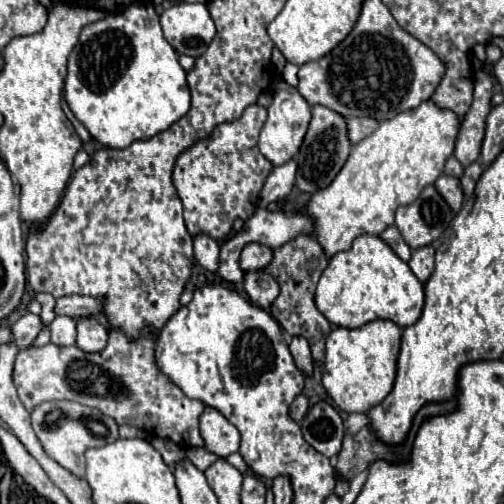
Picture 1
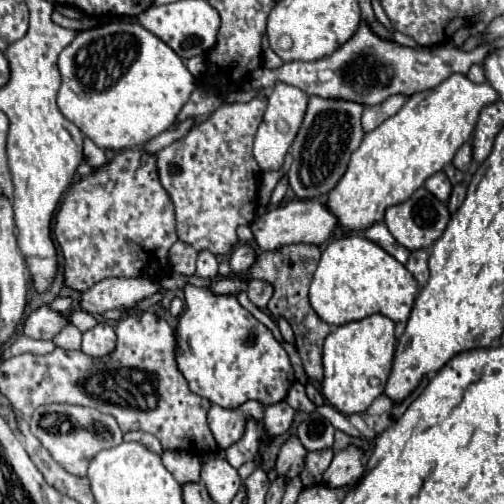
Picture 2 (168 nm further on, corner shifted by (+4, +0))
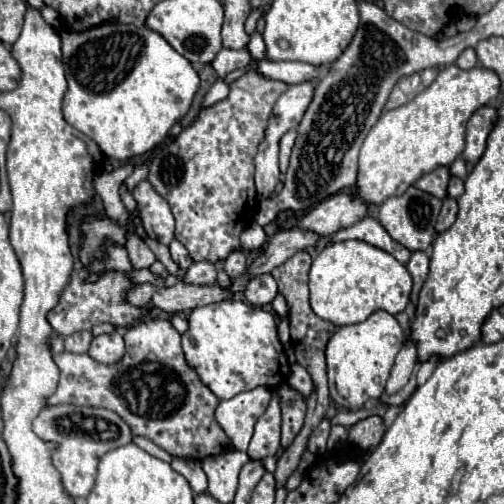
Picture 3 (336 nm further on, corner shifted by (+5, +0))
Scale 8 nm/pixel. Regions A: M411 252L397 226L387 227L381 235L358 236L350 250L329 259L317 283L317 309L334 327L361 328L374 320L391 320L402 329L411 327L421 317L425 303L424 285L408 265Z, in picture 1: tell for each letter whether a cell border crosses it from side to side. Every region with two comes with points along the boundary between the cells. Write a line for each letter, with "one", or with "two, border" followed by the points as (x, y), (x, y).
A: two, border (380, 235), (393, 250), (407, 263)

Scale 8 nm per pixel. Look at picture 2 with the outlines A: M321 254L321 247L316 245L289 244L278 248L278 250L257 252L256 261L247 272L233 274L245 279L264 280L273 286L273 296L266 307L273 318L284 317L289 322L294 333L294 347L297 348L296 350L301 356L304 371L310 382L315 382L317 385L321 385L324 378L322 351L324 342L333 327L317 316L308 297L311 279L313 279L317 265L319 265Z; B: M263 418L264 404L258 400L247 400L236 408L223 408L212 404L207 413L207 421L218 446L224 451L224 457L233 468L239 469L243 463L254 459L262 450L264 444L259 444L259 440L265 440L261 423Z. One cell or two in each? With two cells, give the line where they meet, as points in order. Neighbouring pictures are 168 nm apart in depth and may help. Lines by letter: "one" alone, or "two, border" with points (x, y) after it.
A: one
B: two, border (260, 422), (251, 419), (245, 425), (241, 437), (223, 450)

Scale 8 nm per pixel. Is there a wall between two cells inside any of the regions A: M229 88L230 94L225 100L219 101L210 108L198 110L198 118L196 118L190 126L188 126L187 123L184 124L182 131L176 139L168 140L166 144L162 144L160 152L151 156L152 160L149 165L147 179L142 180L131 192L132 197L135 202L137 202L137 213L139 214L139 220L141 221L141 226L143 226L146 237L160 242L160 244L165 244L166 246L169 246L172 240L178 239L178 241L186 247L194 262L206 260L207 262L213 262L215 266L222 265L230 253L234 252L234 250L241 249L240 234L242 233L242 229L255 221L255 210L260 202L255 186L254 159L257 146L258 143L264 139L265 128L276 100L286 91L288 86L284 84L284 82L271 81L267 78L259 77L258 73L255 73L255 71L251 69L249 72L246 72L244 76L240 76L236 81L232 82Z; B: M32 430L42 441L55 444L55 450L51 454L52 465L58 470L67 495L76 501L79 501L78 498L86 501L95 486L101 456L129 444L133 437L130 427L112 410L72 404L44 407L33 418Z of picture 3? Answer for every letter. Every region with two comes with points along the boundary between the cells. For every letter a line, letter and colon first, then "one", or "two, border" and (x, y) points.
A: two, border (146, 179), (169, 206), (174, 219), (175, 238)
B: one

